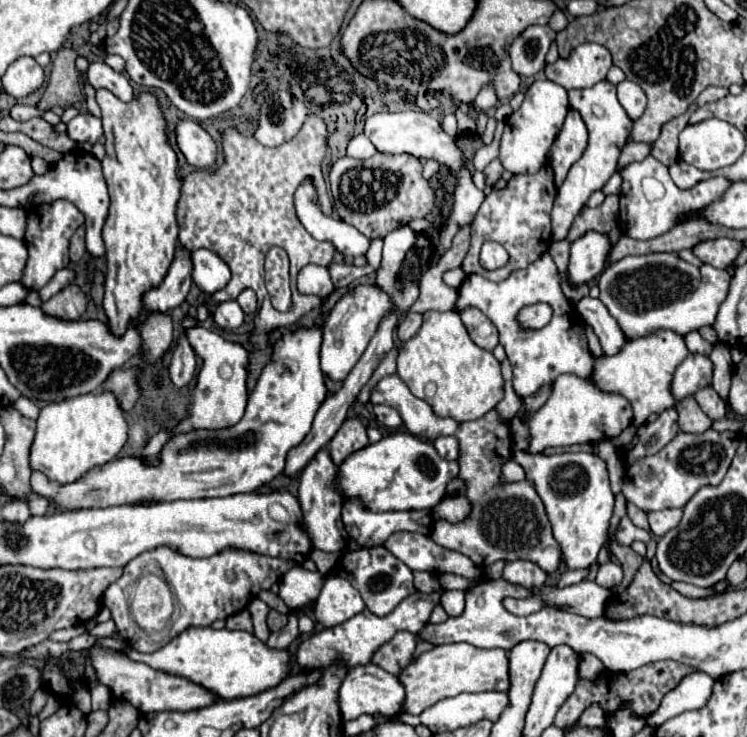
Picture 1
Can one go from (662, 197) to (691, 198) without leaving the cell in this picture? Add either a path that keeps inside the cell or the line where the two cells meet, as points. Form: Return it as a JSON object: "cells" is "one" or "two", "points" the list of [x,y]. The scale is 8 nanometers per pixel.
{"cells":"one","points":[[676,196]]}

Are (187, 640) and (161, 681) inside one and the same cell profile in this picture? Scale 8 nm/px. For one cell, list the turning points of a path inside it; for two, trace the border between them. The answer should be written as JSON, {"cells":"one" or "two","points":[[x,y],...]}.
{"cells":"two","points":[[141,662],[149,665],[152,669],[159,669],[166,671],[166,673],[172,673],[172,675],[186,677],[186,679],[194,682]]}

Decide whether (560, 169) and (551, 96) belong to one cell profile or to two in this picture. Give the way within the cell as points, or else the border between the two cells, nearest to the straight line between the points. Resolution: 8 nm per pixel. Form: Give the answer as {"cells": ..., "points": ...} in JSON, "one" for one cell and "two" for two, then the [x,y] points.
{"cells":"two","points":[[547,164],[547,158],[550,147],[554,144],[555,138],[558,136],[560,129],[562,129],[563,127],[569,108]]}

